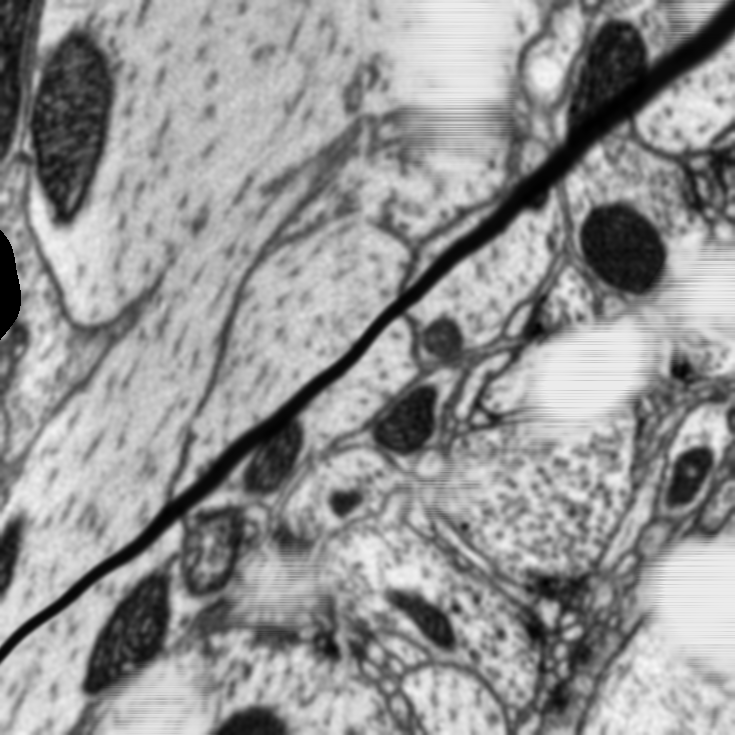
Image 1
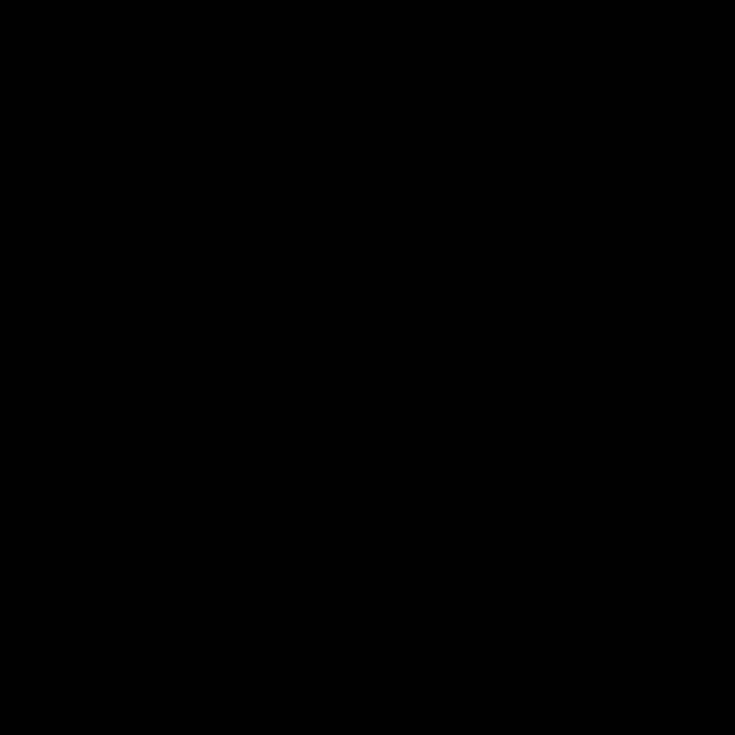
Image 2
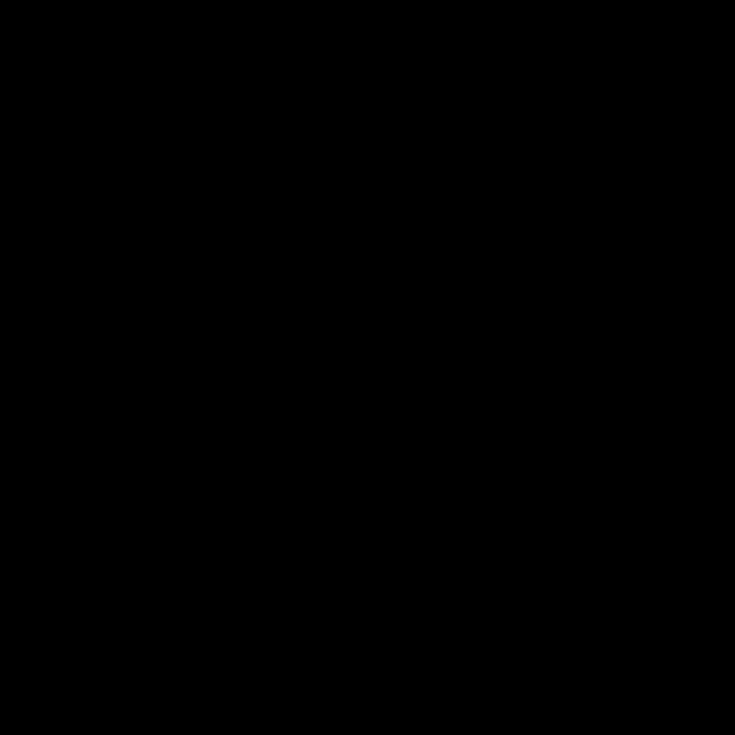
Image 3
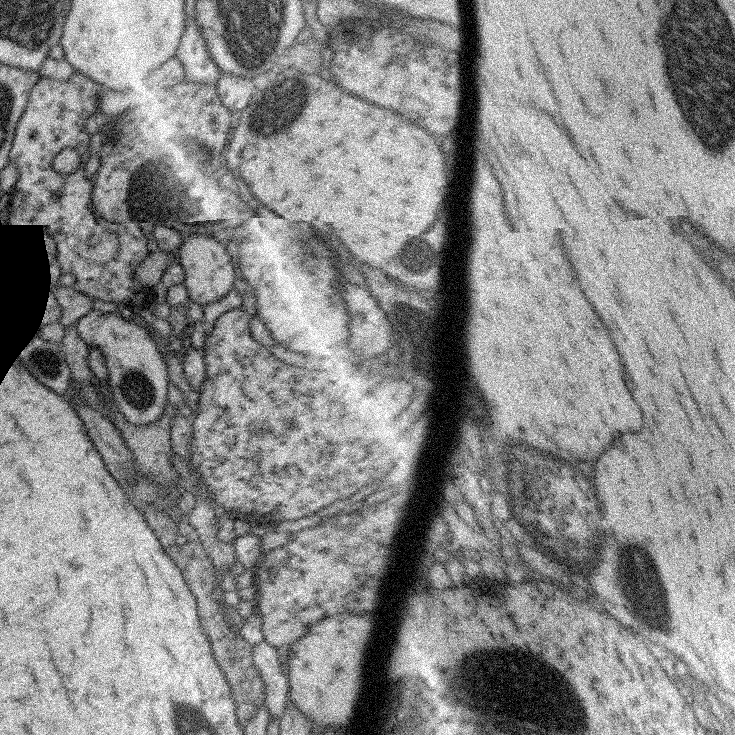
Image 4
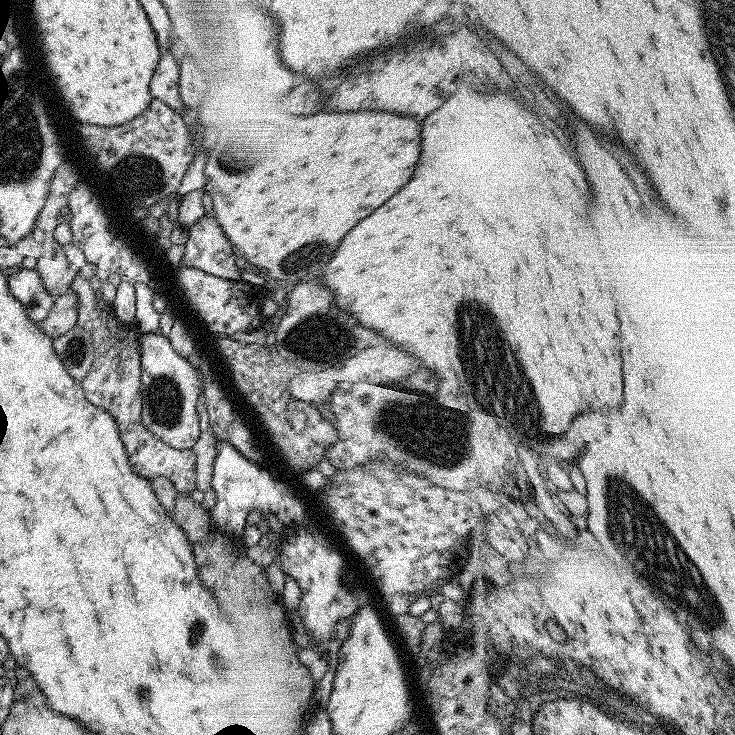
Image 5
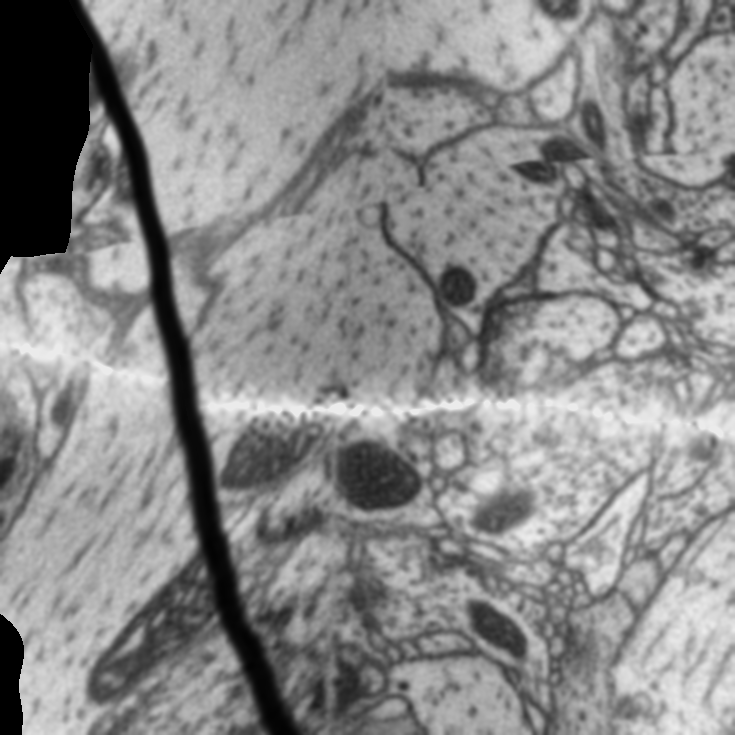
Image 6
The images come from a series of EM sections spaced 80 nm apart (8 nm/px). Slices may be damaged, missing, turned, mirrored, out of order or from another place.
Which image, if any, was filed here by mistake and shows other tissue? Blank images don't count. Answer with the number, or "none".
none

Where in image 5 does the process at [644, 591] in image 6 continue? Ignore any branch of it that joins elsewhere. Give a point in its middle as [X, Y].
[194, 522]

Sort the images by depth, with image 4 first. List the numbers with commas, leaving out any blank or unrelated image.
4, 1, 5, 6

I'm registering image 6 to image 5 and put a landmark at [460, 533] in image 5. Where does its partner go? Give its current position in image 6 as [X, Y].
[351, 569]

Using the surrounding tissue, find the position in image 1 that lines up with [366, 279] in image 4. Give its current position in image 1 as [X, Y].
[480, 357]

